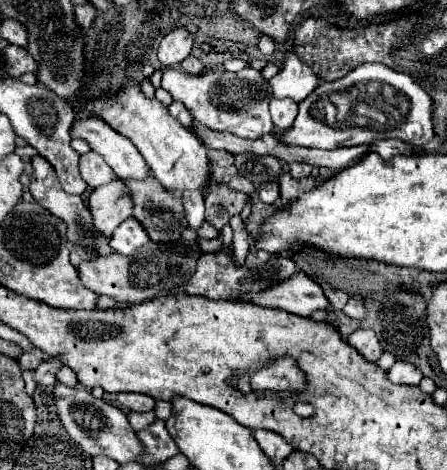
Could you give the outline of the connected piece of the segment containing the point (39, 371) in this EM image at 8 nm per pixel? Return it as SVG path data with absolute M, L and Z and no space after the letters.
M49 357L49 361L41 363L37 369L35 369L35 381L39 385L55 385L57 383L57 371L65 367L63 361L59 357Z

